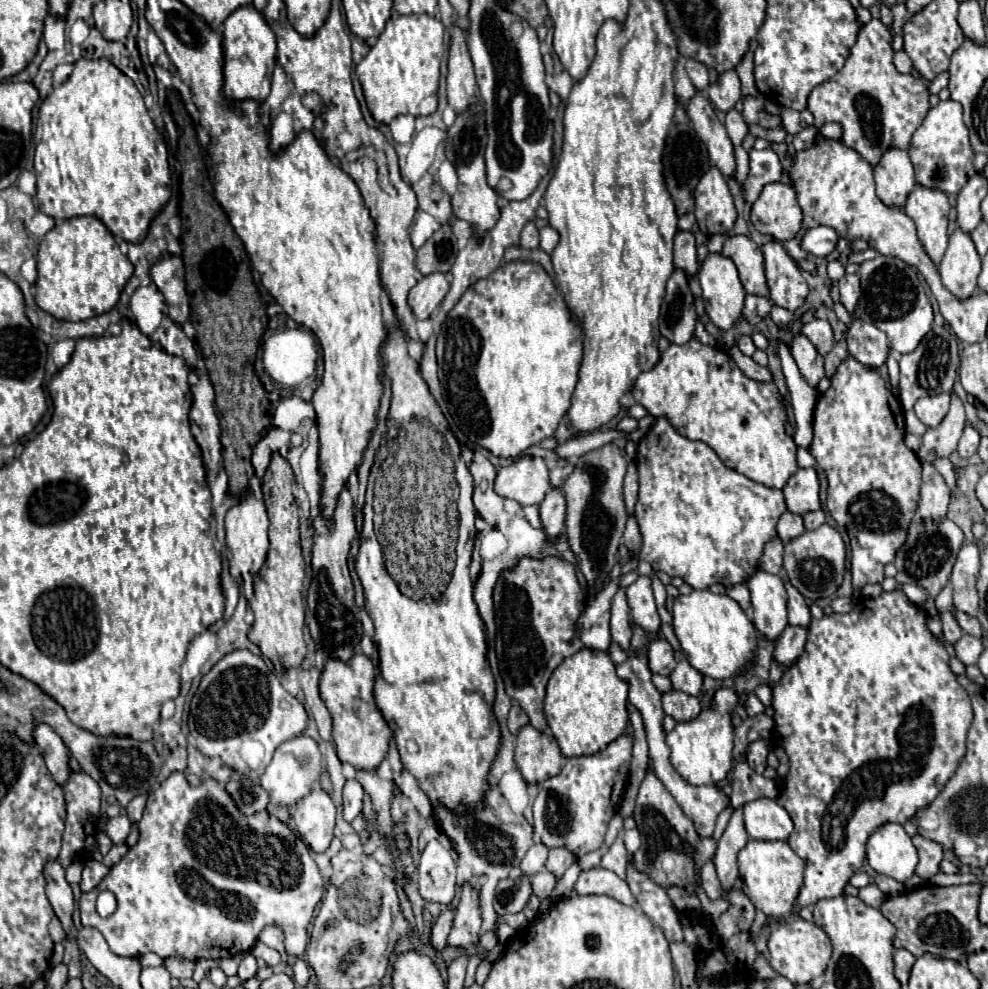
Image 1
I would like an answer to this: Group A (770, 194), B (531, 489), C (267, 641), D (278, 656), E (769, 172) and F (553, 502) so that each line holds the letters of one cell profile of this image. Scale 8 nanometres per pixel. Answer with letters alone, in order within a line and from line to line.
A
B
C D
E
F

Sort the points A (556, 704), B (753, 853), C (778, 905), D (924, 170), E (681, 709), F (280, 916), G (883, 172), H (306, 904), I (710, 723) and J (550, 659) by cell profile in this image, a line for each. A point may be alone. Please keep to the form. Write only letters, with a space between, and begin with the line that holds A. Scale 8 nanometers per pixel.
A
B C
D
E
F H
G
I
J

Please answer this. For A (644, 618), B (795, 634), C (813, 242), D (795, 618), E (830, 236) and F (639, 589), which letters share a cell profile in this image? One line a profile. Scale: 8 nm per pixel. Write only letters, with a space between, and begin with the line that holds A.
A F
B
C E
D

